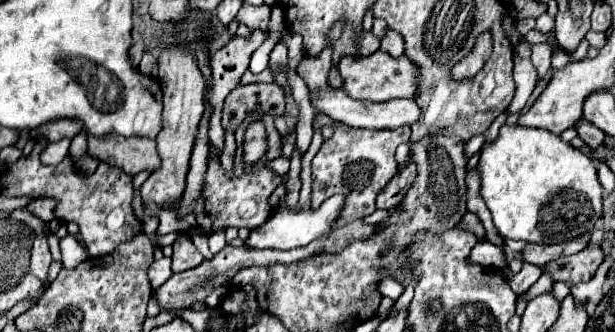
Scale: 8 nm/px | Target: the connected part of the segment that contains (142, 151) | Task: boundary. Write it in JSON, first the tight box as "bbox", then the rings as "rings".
{"bbox":[88,135,160,175],"rings":[[[108,135],[104,139],[88,137],[88,155],[122,169],[128,175],[160,169],[156,145],[146,137]]]}

